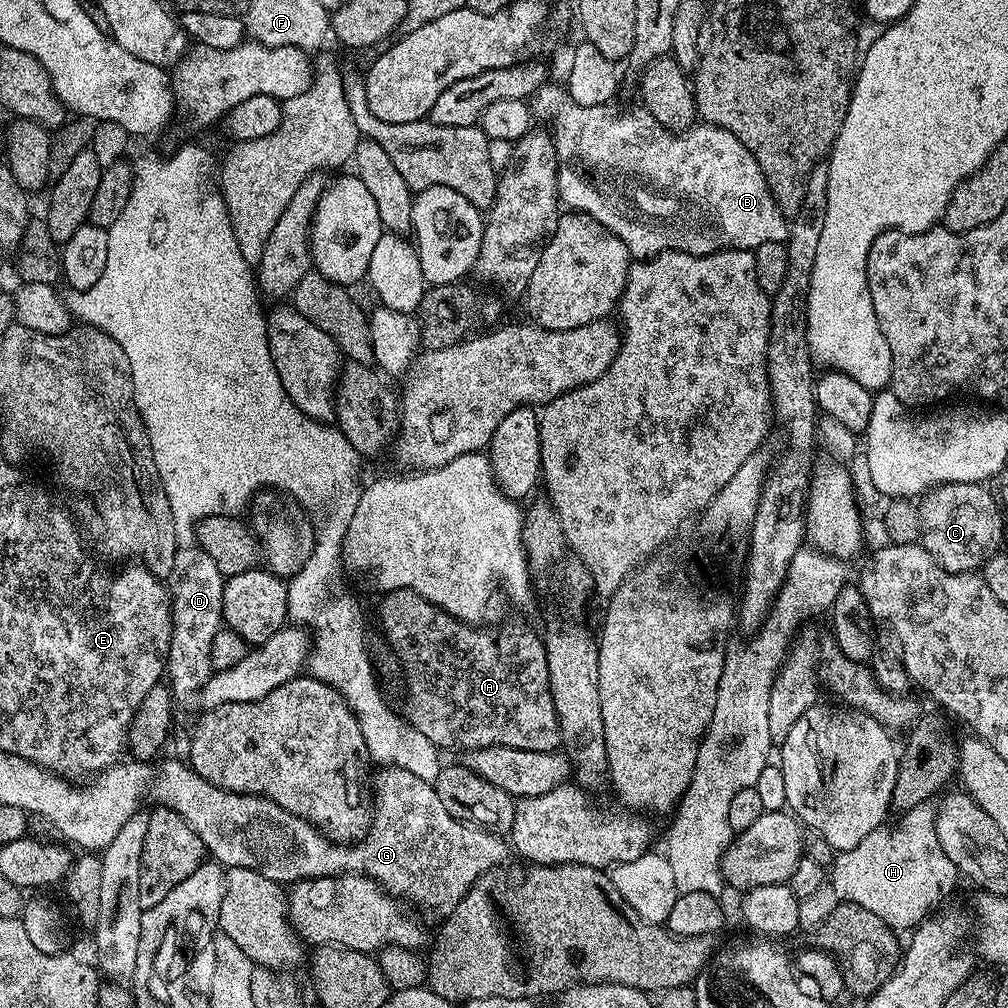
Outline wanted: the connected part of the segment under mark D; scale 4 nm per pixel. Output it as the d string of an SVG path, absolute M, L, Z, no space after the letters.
M199 546L181 547L176 553L176 571L170 591L172 594L172 637L168 651L166 680L172 689L177 709L201 707L200 691L212 677L212 647L214 634L224 624L222 594L226 577Z

